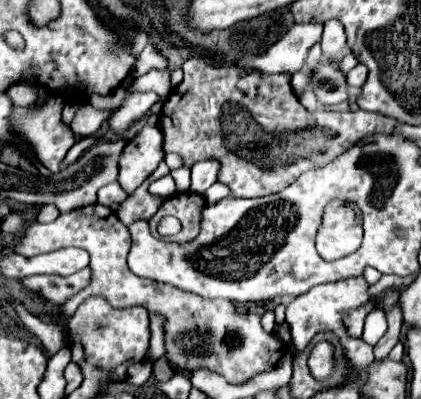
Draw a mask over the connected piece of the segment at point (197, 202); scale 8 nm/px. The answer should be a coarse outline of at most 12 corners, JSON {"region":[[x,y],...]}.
{"region":[[176,193],[148,221],[156,225],[166,215],[182,221],[174,241],[192,241],[200,233],[206,199],[198,193]]}

